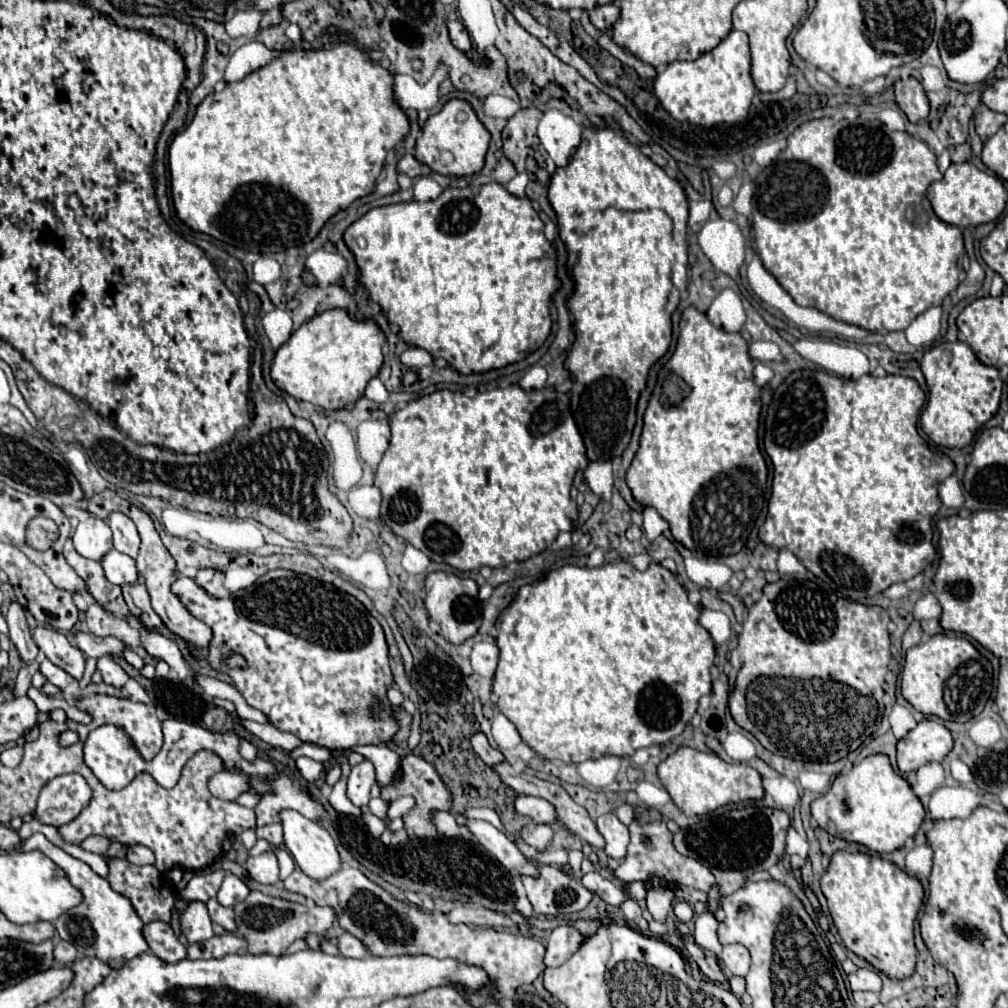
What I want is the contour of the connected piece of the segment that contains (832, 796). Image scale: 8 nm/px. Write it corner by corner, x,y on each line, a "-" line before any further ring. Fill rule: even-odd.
885,754
867,756
851,772
839,774
827,794
811,804
811,814
819,826
835,838
857,842
873,852
889,854
899,850
907,838
919,830
925,810
909,784
891,768

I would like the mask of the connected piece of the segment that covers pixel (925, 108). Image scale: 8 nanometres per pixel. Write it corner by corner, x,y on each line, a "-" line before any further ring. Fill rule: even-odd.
907,78
895,82
895,98
909,122
919,122
929,116
929,100
919,80

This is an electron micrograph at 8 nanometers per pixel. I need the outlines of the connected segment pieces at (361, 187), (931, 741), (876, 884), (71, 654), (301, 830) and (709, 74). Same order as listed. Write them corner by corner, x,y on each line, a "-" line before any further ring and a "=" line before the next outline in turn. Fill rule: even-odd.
343,44
331,50
281,52
243,80
227,84
223,92
209,94
197,106
193,122
173,138
169,172
177,218
195,232
257,254
307,244
337,210
373,190
389,148
407,132
409,120
393,102
393,74
367,62
365,50
=
925,718
897,742
897,766
901,774
915,772
923,764
941,762
951,748
951,732
943,724
=
839,850
833,854
829,870
821,878
821,890
829,902
831,918
839,930
843,944
859,958
867,960
875,970
885,972
893,980
909,978
915,972
917,948
913,942
913,926
923,904
923,886
917,878
905,874
899,866
873,854
849,854
=
35,628
33,640
39,646
39,650
59,668
63,668
67,674
71,674
75,680
83,676
85,670
85,656
83,652
73,646
65,634
57,632
55,628
=
281,810
279,818
281,818
281,826
283,826
283,836
285,836
285,848
289,850
293,860
299,864
299,868
307,876
311,876
313,880
323,880
341,868
341,858
337,854
335,842
327,830
323,830
319,824
311,822
309,818
301,816
295,810
=
731,30
729,36
711,52
691,62
671,62
655,78
655,96
675,120
689,120
697,126
735,124
749,112
755,86
749,76
749,42
747,34

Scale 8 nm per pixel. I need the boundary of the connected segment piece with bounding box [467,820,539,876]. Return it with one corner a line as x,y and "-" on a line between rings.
469,820
469,830
477,838
479,844
485,846
485,850
497,858
511,876
523,876
523,874
535,874
537,864
533,864
503,832
499,832
495,826
483,820

